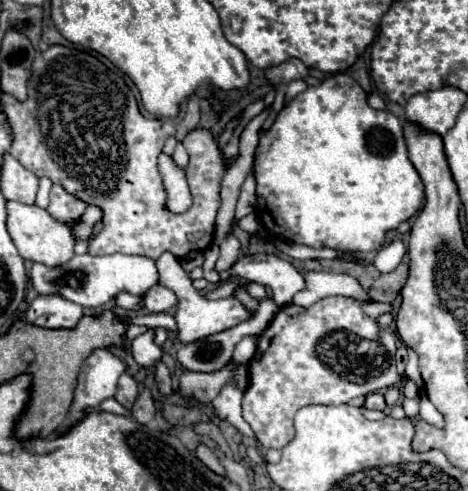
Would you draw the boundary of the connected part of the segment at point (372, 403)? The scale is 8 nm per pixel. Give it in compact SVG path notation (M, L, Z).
M372 393L372 395L368 395L364 405L366 405L368 409L378 409L378 411L386 411L386 407L388 407L382 393Z

